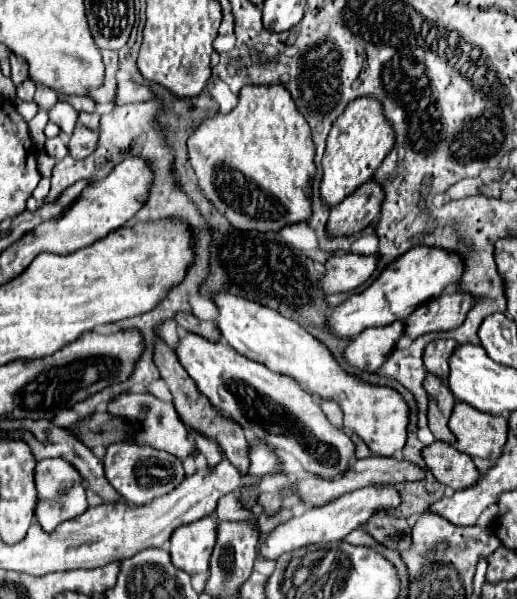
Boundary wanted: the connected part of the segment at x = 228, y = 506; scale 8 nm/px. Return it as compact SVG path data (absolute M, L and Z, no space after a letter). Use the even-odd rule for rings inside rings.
M229 493L225 495L223 499L219 499L219 505L217 505L217 511L215 511L219 517L225 517L225 519L231 519L231 521L255 521L255 513L247 507L241 505L239 497Z

